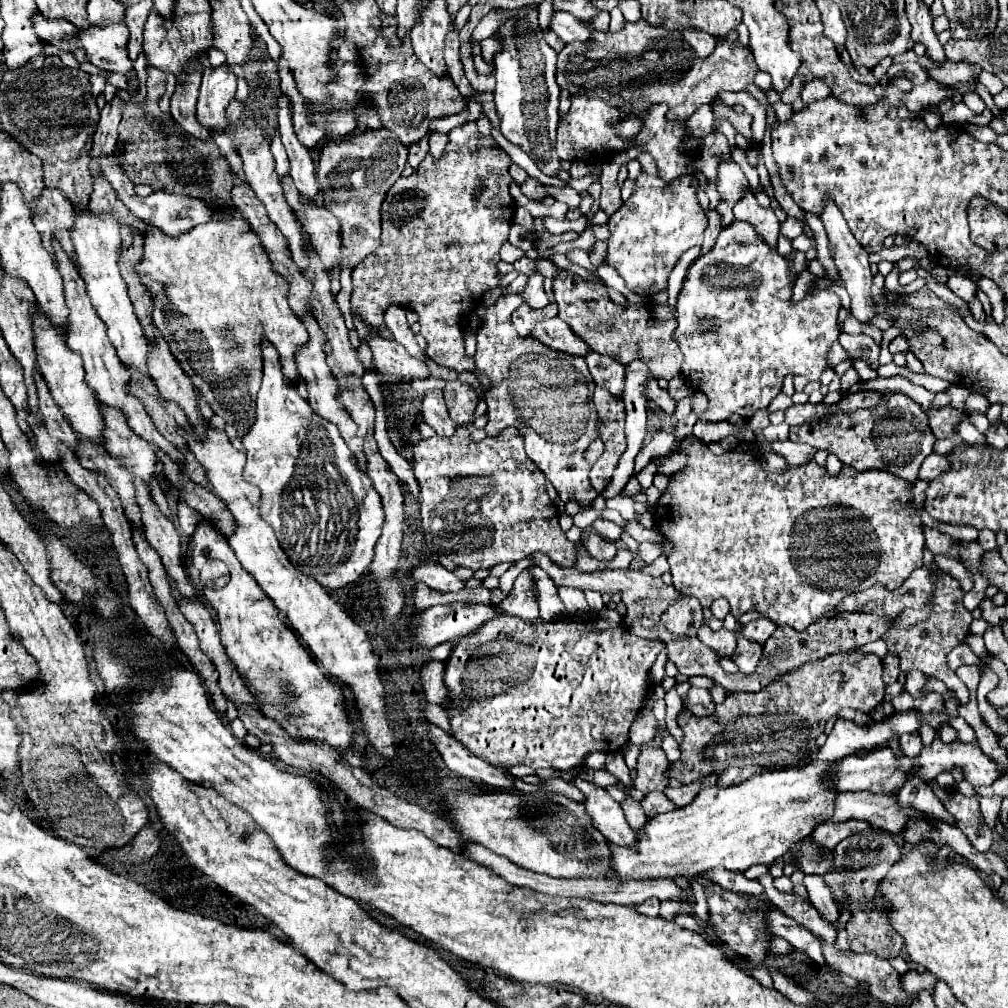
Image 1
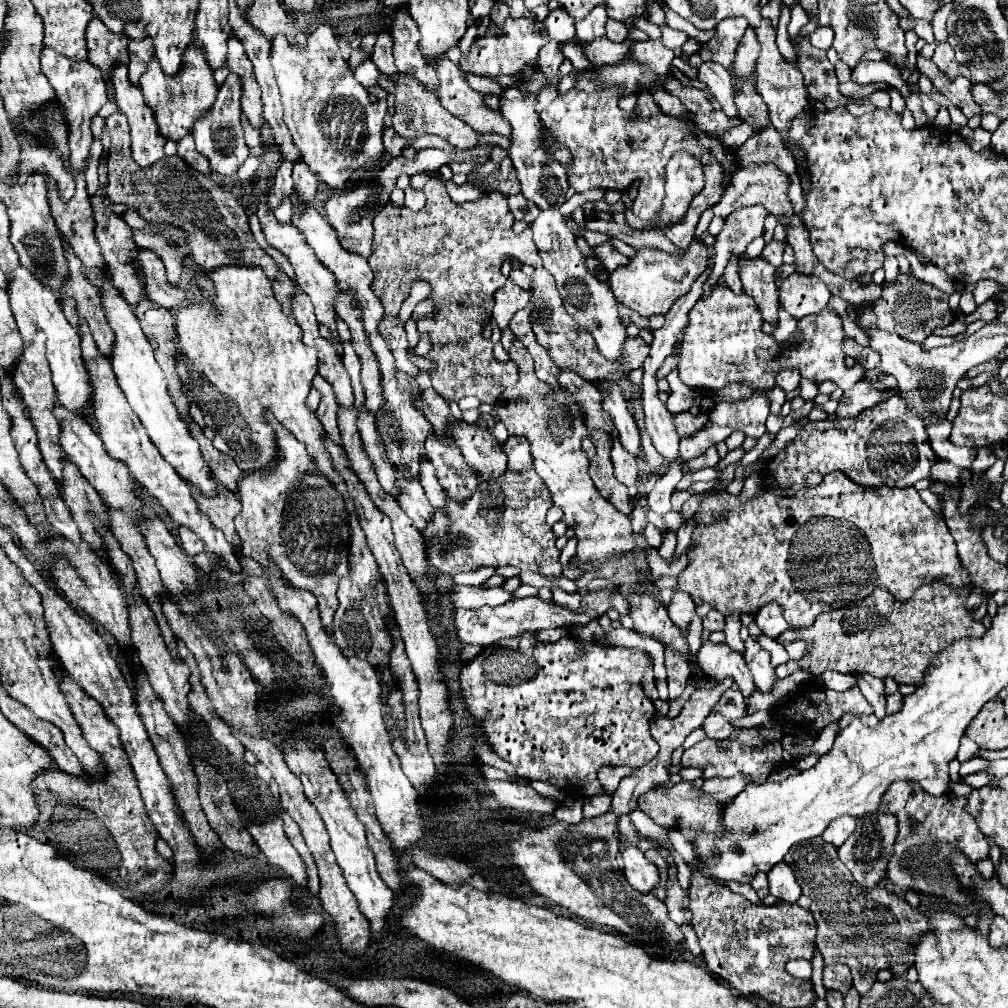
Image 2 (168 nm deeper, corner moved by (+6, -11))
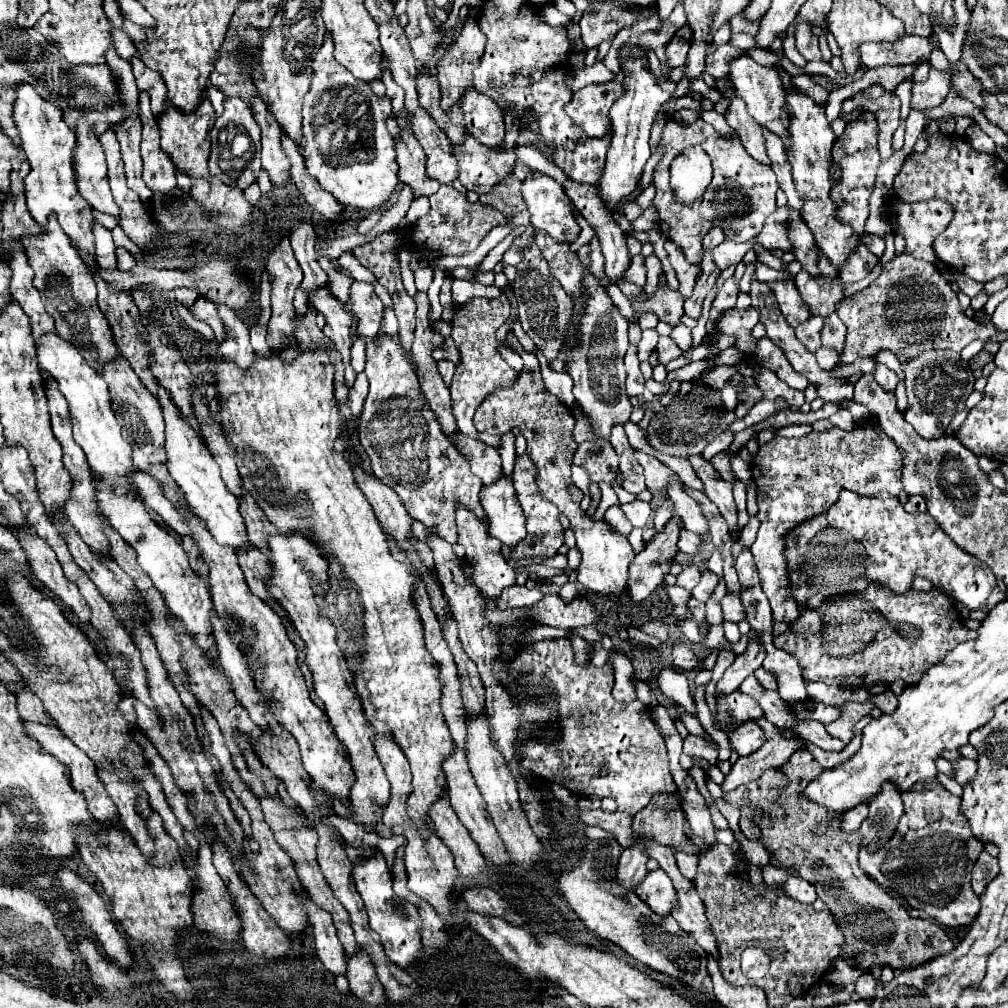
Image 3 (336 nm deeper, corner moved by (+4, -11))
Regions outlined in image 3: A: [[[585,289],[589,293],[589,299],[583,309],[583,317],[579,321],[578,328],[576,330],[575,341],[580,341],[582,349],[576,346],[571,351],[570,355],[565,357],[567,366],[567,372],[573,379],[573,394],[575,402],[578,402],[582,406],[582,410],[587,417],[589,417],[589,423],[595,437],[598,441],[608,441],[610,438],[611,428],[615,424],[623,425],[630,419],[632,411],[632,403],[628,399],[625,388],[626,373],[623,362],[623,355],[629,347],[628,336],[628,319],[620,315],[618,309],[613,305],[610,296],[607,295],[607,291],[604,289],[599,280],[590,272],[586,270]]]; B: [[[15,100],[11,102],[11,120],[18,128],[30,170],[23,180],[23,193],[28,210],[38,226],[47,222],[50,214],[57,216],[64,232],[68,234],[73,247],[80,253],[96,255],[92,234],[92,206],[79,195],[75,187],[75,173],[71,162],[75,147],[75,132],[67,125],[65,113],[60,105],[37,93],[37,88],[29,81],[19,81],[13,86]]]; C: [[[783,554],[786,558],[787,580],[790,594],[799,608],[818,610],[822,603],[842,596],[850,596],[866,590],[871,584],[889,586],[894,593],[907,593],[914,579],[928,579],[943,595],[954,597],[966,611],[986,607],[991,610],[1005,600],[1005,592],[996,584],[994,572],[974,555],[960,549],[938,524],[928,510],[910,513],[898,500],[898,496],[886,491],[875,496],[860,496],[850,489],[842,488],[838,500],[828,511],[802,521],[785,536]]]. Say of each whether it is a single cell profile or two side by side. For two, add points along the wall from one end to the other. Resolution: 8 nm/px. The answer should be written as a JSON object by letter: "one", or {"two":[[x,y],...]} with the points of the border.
{"A":"one","B":"one","C":"one"}

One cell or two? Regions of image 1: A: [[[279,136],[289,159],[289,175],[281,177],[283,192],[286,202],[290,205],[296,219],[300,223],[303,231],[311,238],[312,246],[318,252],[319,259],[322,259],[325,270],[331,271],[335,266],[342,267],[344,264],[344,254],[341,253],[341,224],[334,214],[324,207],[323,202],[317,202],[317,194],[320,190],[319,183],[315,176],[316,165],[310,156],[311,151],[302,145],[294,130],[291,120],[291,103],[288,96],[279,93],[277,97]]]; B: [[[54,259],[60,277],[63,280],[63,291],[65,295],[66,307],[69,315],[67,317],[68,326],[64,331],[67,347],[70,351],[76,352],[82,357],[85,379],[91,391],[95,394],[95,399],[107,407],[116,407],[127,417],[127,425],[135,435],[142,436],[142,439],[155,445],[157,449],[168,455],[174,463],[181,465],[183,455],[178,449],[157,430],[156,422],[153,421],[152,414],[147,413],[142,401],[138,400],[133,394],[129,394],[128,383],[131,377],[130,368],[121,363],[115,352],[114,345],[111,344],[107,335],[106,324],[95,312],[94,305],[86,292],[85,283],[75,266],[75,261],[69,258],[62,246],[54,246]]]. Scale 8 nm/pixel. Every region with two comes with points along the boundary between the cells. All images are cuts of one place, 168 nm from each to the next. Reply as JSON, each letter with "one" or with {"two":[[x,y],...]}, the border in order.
{"A":{"two":[[289,174],[302,199],[305,202],[316,201]]},"B":"one"}

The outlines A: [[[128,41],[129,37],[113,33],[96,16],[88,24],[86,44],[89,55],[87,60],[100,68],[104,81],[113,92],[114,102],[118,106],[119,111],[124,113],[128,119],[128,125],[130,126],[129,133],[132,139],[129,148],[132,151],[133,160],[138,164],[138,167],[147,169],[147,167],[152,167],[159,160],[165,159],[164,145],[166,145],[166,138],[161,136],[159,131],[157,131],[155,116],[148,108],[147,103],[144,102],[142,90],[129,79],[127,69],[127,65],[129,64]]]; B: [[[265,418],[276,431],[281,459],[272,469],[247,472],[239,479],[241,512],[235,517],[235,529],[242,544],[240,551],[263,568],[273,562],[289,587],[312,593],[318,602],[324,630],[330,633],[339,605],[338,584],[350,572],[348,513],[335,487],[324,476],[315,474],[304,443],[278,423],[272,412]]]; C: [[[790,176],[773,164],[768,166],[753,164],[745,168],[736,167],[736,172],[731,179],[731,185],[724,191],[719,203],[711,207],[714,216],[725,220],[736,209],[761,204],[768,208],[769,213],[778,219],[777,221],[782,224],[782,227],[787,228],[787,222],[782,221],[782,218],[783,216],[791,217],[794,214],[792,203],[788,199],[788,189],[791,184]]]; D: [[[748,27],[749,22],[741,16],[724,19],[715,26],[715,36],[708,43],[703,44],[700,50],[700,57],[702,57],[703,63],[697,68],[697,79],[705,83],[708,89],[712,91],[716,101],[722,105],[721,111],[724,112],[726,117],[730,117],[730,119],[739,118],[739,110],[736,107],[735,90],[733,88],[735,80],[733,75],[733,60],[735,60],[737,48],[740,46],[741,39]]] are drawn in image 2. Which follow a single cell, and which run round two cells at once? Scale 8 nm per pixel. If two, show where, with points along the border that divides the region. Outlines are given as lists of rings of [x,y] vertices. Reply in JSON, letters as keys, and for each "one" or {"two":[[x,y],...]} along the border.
{"A":{"two":[[126,65],[117,62],[109,70],[109,85]]},"B":"one","C":"one","D":{"two":[[703,62],[705,60],[717,62],[732,75]]}}

